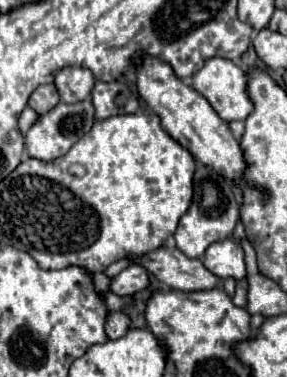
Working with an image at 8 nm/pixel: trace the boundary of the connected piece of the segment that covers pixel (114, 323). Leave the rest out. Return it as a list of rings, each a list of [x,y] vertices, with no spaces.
[[[111,312],[107,322],[105,322],[105,332],[111,340],[121,338],[131,326],[131,318],[125,312]]]

